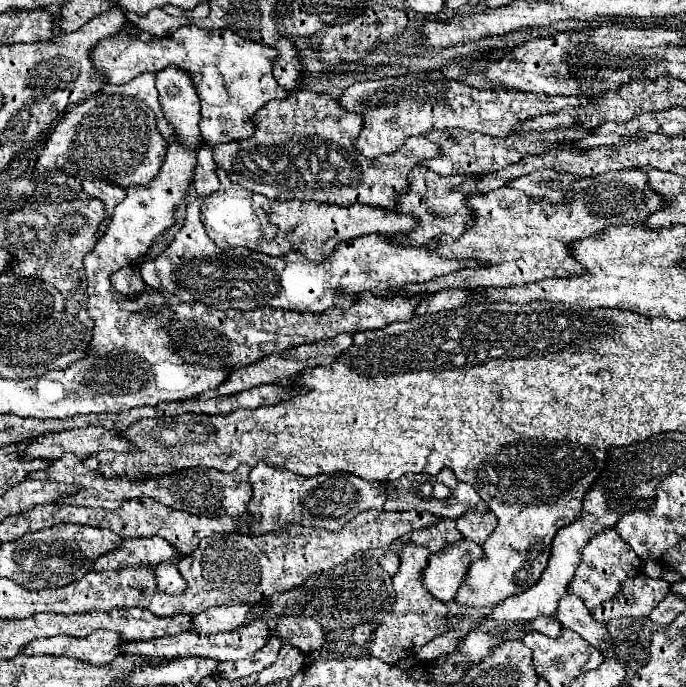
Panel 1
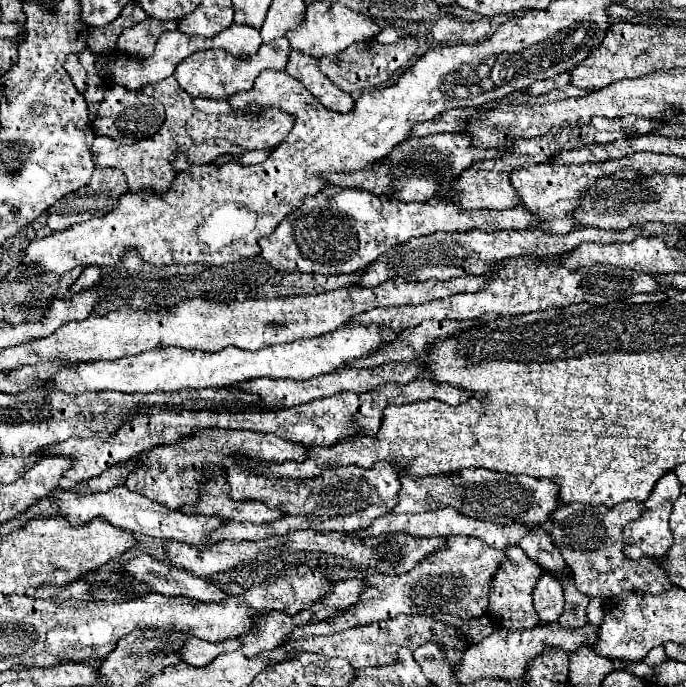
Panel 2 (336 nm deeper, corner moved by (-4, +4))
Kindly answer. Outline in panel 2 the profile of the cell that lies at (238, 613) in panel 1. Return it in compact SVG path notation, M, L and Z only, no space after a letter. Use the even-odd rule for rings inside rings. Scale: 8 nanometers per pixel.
M346 580L346 582L336 582L332 594L322 598L320 604L332 606L332 608L350 608L360 600L360 594L368 588L366 580Z

